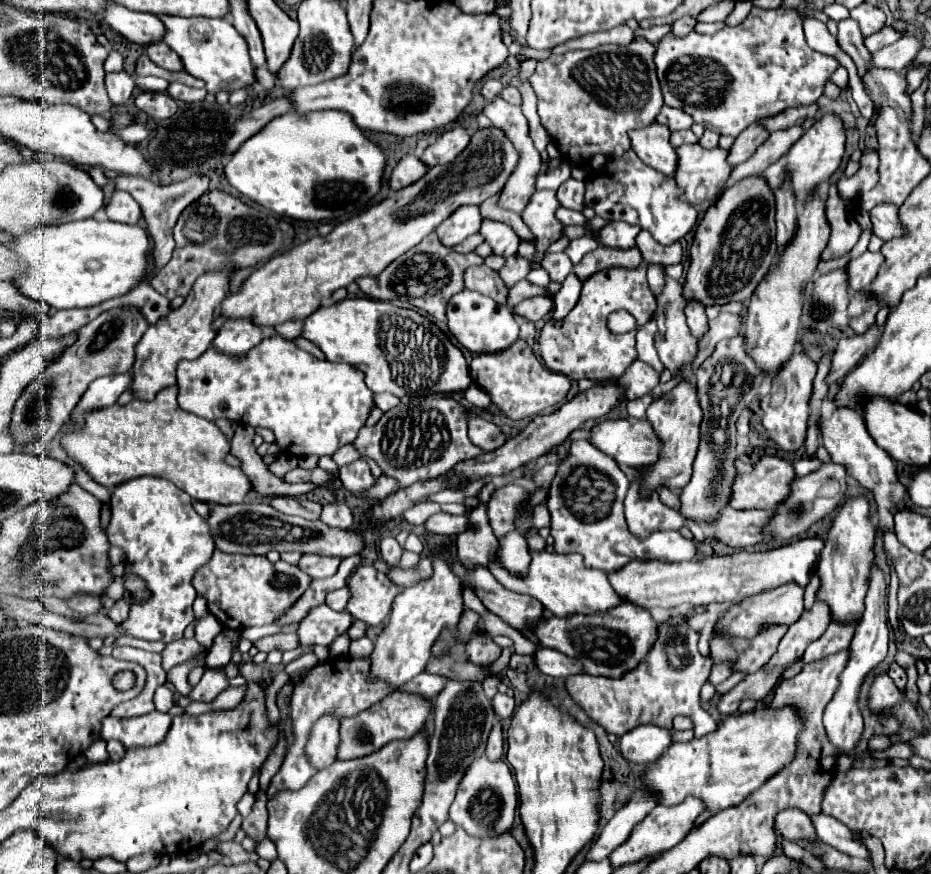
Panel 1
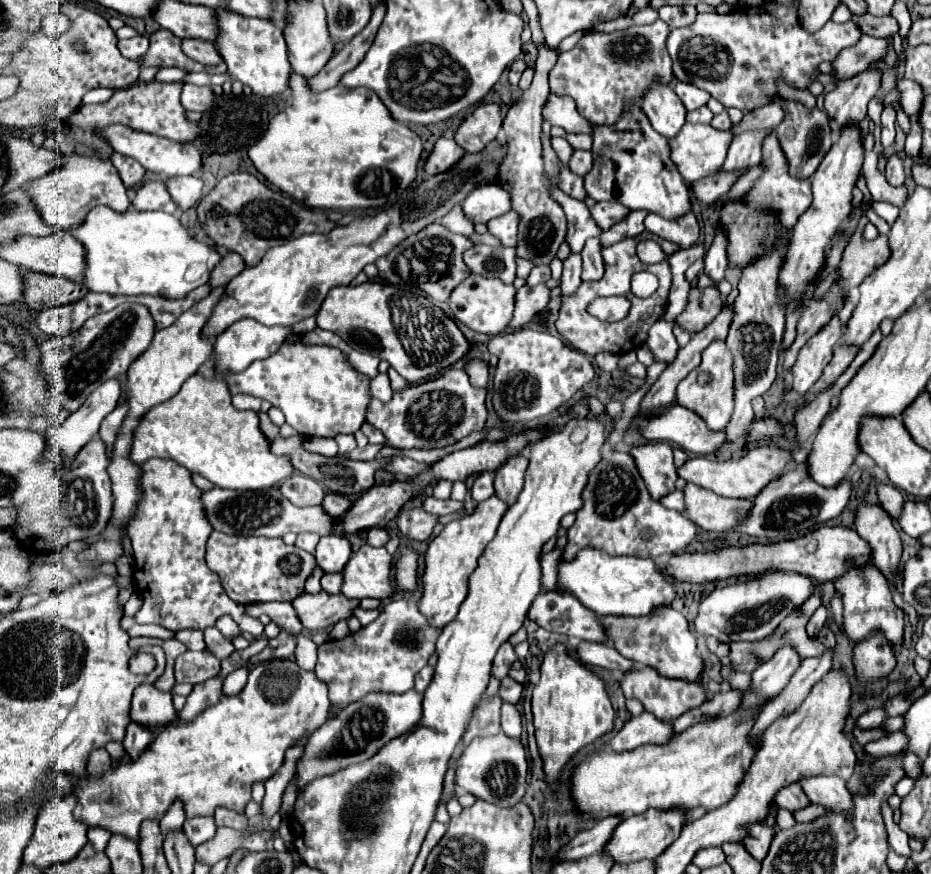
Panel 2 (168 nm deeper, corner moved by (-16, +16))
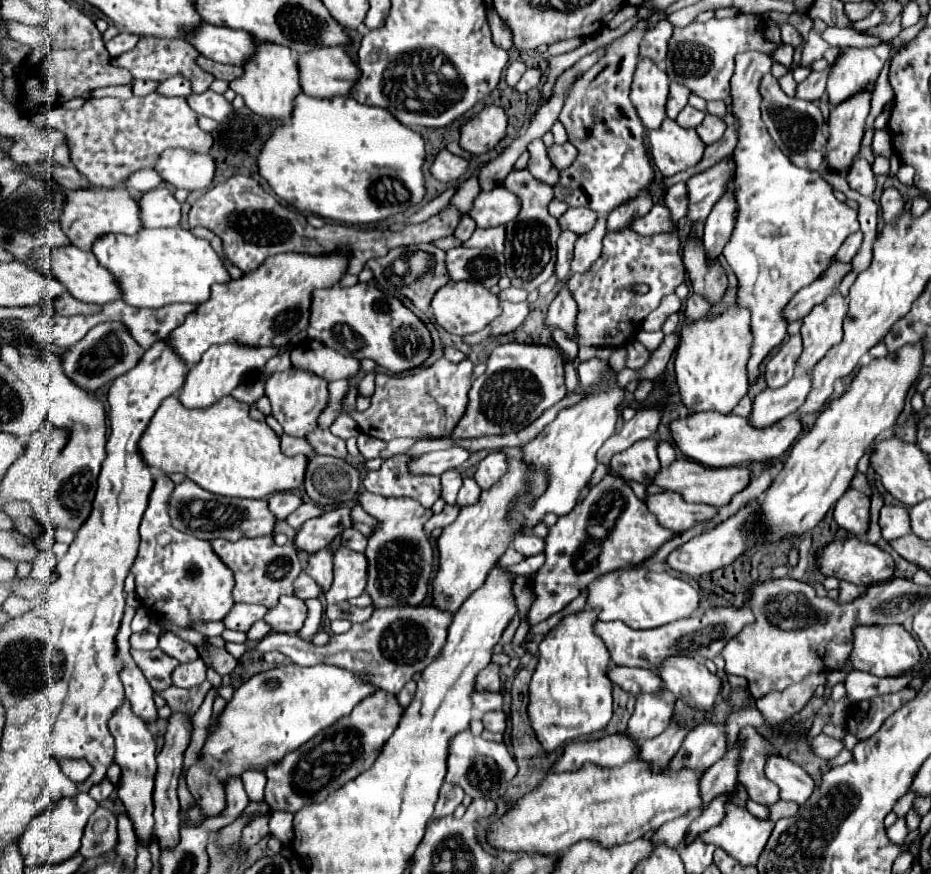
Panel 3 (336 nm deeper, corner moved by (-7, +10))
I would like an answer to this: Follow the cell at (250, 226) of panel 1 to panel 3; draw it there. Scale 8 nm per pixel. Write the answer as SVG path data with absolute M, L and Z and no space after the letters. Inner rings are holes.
M231 176L223 184L211 188L205 196L201 196L189 210L189 226L203 226L215 232L223 240L223 250L227 258L241 268L243 272L255 270L267 256L279 252L301 252L301 254L323 254L331 252L337 244L349 244L353 250L353 260L349 262L349 274L359 274L365 268L369 258L377 258L387 254L391 248L419 244L419 242L435 242L439 238L451 236L461 222L463 212L455 206L447 206L439 214L431 216L421 224L407 224L401 230L389 230L387 226L347 226L347 224L325 224L323 228L313 228L293 206L277 200L267 194L253 178L249 176Z

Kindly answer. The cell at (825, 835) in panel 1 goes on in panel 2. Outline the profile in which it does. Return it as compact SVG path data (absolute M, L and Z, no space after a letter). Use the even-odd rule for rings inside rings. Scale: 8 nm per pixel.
M812 776L800 780L800 786L804 788L804 794L810 802L822 804L824 808L830 808L834 812L850 812L852 810L852 796L846 788L846 780L840 780L838 776Z

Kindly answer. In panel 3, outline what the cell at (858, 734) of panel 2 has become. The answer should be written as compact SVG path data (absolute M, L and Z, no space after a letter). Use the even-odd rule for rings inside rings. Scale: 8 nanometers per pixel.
M819 734L813 740L813 748L823 758L835 758L843 750L843 742L841 740L835 740L835 738L829 738L825 734Z

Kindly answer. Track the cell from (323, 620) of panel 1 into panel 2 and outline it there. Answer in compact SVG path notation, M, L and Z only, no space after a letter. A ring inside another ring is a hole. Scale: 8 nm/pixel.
M322 590L318 594L300 594L296 600L292 600L292 606L304 628L326 630L338 620L348 620L352 610L358 606L358 600L350 600L344 594L328 594Z

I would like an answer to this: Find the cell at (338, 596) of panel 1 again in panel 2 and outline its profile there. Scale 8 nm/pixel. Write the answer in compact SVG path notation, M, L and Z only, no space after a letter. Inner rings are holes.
M324 574L322 576L322 588L330 594L338 594L342 584L342 574Z

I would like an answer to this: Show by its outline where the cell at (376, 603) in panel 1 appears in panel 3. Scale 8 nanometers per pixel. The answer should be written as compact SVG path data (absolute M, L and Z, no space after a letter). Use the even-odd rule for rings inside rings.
M345 546L335 550L333 558L333 574L335 580L331 588L325 592L327 604L337 604L343 600L357 598L365 592L367 586L367 558L365 554L353 552Z

